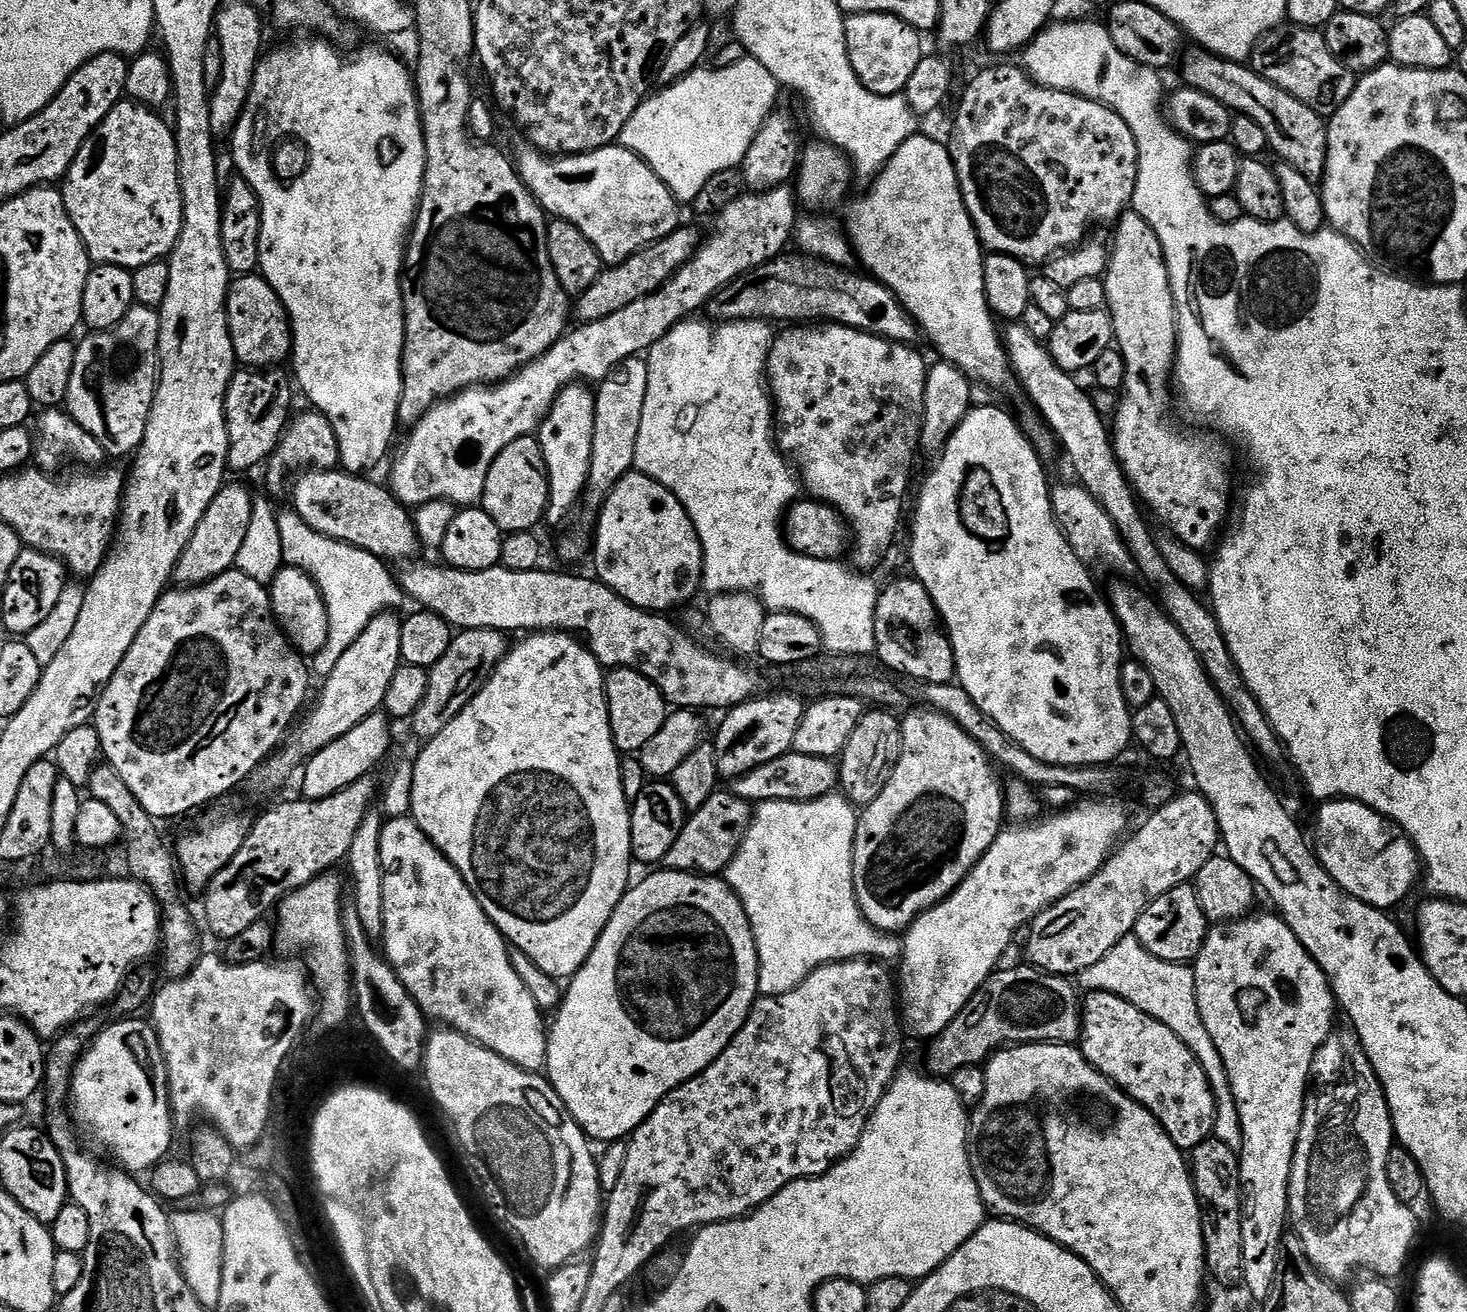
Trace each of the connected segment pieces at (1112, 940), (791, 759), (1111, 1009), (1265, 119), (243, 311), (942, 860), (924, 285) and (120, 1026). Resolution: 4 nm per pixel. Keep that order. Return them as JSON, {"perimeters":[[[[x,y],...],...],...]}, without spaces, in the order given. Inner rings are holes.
{"perimeters":[[[[1181,791],[1173,796],[1172,800],[1157,807],[1152,812],[1153,816],[1115,849],[1114,855],[1100,867],[1098,874],[1094,874],[1085,884],[1067,892],[1062,899],[1036,915],[1030,925],[1032,933],[1028,936],[1028,956],[1032,959],[1029,961],[1035,967],[1042,972],[1053,972],[1055,976],[1075,977],[1082,970],[1086,970],[1086,966],[1094,966],[1098,958],[1114,950],[1114,946],[1118,946],[1122,938],[1135,933],[1138,918],[1144,913],[1149,902],[1162,898],[1162,894],[1178,886],[1195,881],[1198,870],[1206,866],[1211,856],[1217,855],[1222,841],[1220,823],[1210,802],[1201,796],[1199,791],[1191,791]]],[[[790,751],[784,756],[774,758],[744,776],[731,781],[730,790],[738,798],[765,804],[767,800],[785,800],[802,802],[803,800],[821,800],[823,796],[833,795],[838,788],[838,768],[829,757],[798,754]]],[[[1089,992],[1082,1000],[1082,1027],[1078,1047],[1084,1057],[1102,1073],[1107,1080],[1123,1088],[1124,1093],[1136,1100],[1164,1128],[1164,1132],[1181,1150],[1191,1150],[1209,1139],[1216,1128],[1216,1096],[1208,1081],[1208,1068],[1194,1058],[1194,1054],[1162,1022],[1150,1018],[1138,1006],[1118,998],[1112,992]]],[[[1211,51],[1192,52],[1184,60],[1184,80],[1187,87],[1198,90],[1226,106],[1229,112],[1246,118],[1254,118],[1268,139],[1269,149],[1280,155],[1285,164],[1294,166],[1298,174],[1306,174],[1314,182],[1324,179],[1324,167],[1328,157],[1328,125],[1319,112],[1310,110],[1306,102],[1298,102],[1286,90],[1266,82],[1247,63],[1239,60],[1223,60]]],[[[240,274],[231,281],[228,329],[237,361],[248,368],[280,366],[292,355],[292,321],[288,319],[288,311],[275,290],[259,274]]],[[[935,710],[927,711],[912,712],[908,717],[903,717],[902,731],[904,737],[902,738],[902,747],[900,747],[900,757],[898,758],[896,767],[892,769],[892,773],[882,790],[882,794],[878,794],[878,798],[874,798],[874,802],[867,805],[859,813],[856,825],[856,841],[852,847],[856,901],[859,902],[864,917],[875,928],[893,934],[900,934],[907,930],[927,908],[941,904],[968,877],[972,867],[984,857],[986,850],[996,841],[997,836],[1002,831],[1000,823],[1005,823],[1006,820],[1002,780],[1000,784],[999,778],[996,777],[997,769],[994,767],[988,753],[985,752],[984,747],[961,724],[957,724],[952,717]]],[[[923,134],[912,136],[898,146],[871,184],[868,197],[853,206],[846,227],[851,251],[860,255],[863,271],[895,294],[901,306],[916,319],[926,340],[941,352],[945,361],[959,367],[970,381],[977,385],[989,384],[992,388],[1002,387],[1008,379],[1011,381],[1014,373],[1008,362],[1008,350],[1001,329],[996,329],[997,321],[984,293],[985,253],[964,205],[947,147]]],[[[120,1018],[117,1024],[112,1024],[96,1041],[91,1041],[84,1055],[81,1056],[79,1063],[76,1064],[76,1071],[72,1073],[72,1087],[70,1089],[70,1112],[77,1121],[80,1120],[105,1144],[106,1147],[112,1148],[112,1152],[117,1156],[119,1167],[127,1170],[132,1174],[147,1173],[155,1169],[156,1165],[161,1163],[169,1155],[172,1148],[172,1128],[174,1129],[174,1117],[172,1115],[172,1095],[168,1088],[168,1066],[164,1057],[164,1050],[160,1045],[160,1039],[155,1028],[147,1019],[136,1020],[140,1018]]]]}

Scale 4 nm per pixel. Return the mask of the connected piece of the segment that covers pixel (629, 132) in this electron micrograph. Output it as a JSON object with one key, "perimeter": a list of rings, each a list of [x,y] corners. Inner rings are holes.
{"perimeter":[[[745,58],[733,65],[726,66],[725,68],[717,68],[715,66],[706,68],[707,66],[700,66],[691,71],[688,75],[677,80],[676,83],[661,87],[660,93],[649,95],[638,106],[636,113],[630,118],[630,122],[626,122],[626,126],[622,130],[619,143],[623,147],[630,149],[636,156],[640,156],[650,166],[650,170],[654,170],[654,174],[658,174],[658,178],[662,178],[662,182],[672,191],[672,195],[680,202],[691,202],[698,198],[702,186],[706,186],[709,178],[714,178],[714,174],[718,174],[722,170],[730,168],[740,168],[746,158],[746,150],[750,150],[750,142],[754,142],[754,138],[758,134],[760,127],[766,122],[766,118],[771,116],[774,109],[777,107],[776,95],[782,92],[781,85],[776,83],[774,74],[770,74],[770,70],[766,70],[766,66],[762,66],[762,62],[751,58]]]}

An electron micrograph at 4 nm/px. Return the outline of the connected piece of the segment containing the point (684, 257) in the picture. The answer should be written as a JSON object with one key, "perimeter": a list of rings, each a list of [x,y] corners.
{"perimeter":[[[678,226],[666,238],[655,240],[647,248],[641,248],[621,264],[605,267],[594,286],[590,286],[590,290],[583,292],[575,301],[575,319],[577,316],[577,321],[580,322],[601,320],[622,310],[622,306],[630,306],[630,302],[656,292],[686,261],[692,259],[701,243],[702,236],[694,229]]]}

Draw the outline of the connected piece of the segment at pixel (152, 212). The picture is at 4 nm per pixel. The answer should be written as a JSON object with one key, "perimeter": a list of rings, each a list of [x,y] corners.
{"perimeter":[[[127,98],[121,99],[120,103],[115,104],[106,114],[106,118],[96,128],[96,131],[89,136],[88,141],[78,150],[74,162],[68,168],[68,175],[62,181],[62,191],[64,194],[64,205],[66,214],[70,222],[74,222],[74,230],[82,238],[84,248],[88,252],[88,259],[93,265],[113,264],[119,268],[135,270],[146,266],[155,260],[164,260],[171,257],[172,247],[178,242],[182,222],[184,221],[184,207],[182,206],[182,190],[180,189],[180,175],[178,174],[178,150],[176,149],[176,137],[173,129],[166,121],[160,117],[153,109],[144,104],[135,103]]]}

